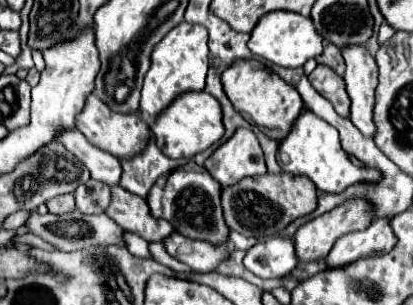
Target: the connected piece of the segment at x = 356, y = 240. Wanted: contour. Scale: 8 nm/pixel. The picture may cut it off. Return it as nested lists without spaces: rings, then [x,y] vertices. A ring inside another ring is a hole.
[[[374,219],[368,229],[340,237],[326,255],[328,269],[342,269],[360,257],[386,255],[396,245],[396,235],[392,233],[388,221],[390,219]]]

